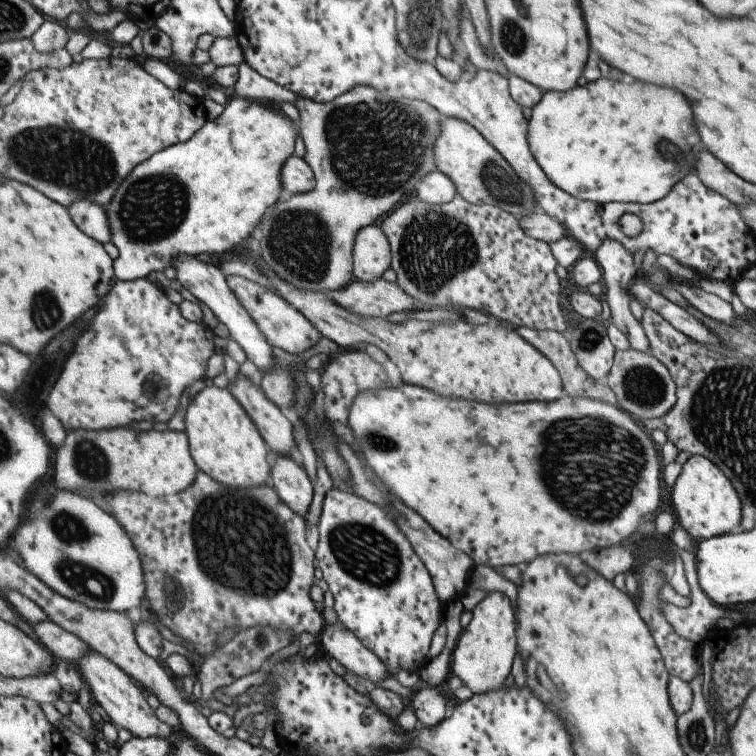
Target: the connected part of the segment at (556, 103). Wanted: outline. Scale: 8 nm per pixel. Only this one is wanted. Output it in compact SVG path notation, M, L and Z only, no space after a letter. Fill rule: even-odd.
M599 78L569 92L544 91L528 119L529 150L549 182L578 199L606 202L650 203L663 198L687 173L696 172L701 142L691 108L673 88L645 82L613 82Z

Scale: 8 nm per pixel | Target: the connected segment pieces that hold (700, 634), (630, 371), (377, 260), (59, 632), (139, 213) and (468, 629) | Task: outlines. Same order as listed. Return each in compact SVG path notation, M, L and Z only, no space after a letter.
M684 550L680 551L691 603L683 608L671 603L664 604L662 613L673 630L683 638L697 643L715 626L715 621L721 616L729 615L729 618L733 618L735 622L744 624L743 620L746 618L743 618L743 614L731 612L731 608L715 605L707 598L697 580L693 554Z
M631 348L624 351L615 350L611 368L602 382L614 394L616 405L632 415L634 419L662 417L676 399L676 386L665 366L649 353Z
M376 225L361 227L352 246L352 275L357 281L371 282L390 267L390 246Z
M47 619L38 623L29 623L27 626L33 629L33 634L35 634L39 643L57 658L70 664L76 662L87 651L91 651L74 634L68 633Z
M236 97L227 102L217 118L207 118L189 140L168 146L134 166L133 170L128 172L125 180L115 189L107 206L104 206L108 216L109 230L112 234L110 242L119 252L116 258L112 259L112 269L116 278L122 281L145 278L150 272L158 272L165 264L170 264L172 258L177 255L197 257L198 254L210 254L210 256L219 256L231 251L234 246L245 243L250 238L250 232L253 227L262 220L263 213L275 204L277 196L281 192L282 186L279 172L285 160L293 154L297 137L297 121L289 119L277 105Z
M489 591L471 611L470 621L459 633L450 656L450 672L467 686L473 695L492 693L500 687L510 672L516 653L514 610L509 598L499 591Z

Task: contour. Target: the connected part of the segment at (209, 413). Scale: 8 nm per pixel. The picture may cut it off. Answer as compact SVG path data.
M205 385L193 398L188 399L183 432L195 466L225 488L268 484L265 481L270 469L268 448L252 420L226 388Z

